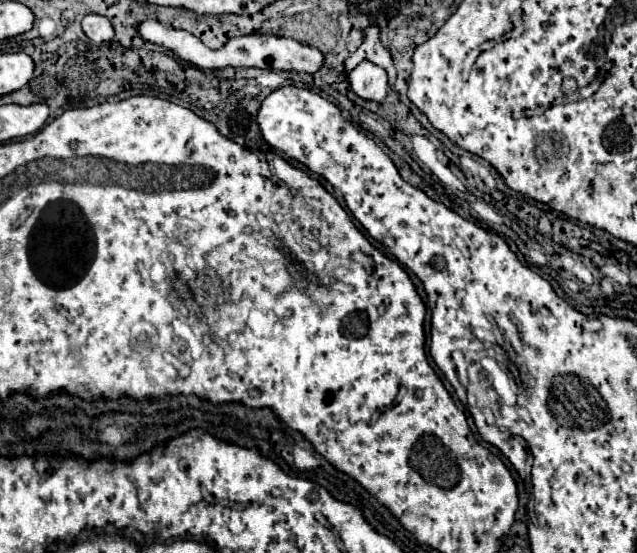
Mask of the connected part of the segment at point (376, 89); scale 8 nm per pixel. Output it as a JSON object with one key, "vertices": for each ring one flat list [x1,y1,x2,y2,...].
{"vertices":[[371,61,359,63,349,75,351,89,367,101,383,101,387,95,387,73]]}

